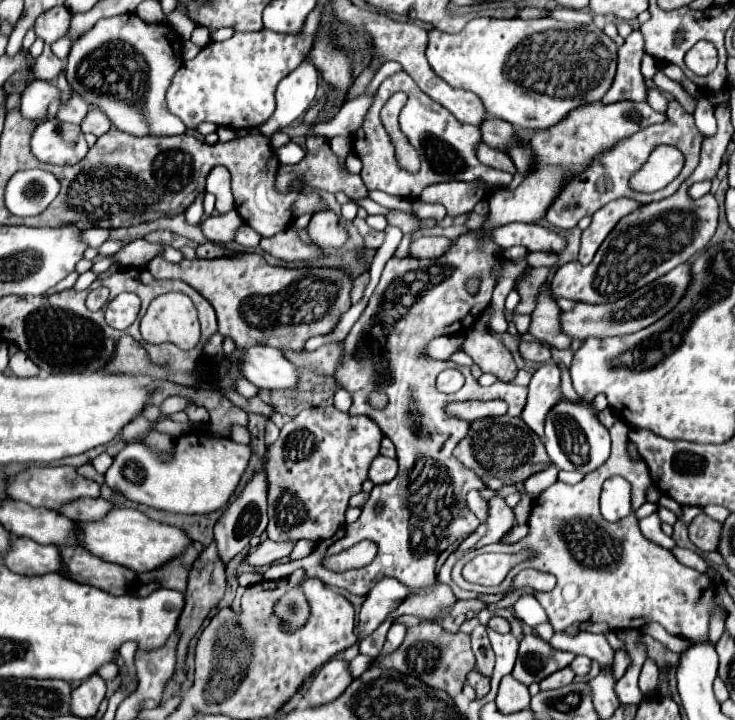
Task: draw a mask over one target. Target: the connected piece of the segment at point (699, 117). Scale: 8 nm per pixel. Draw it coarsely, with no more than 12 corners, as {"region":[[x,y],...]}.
{"region":[[698,99],[694,113],[696,127],[702,135],[710,135],[716,129],[714,107]]}

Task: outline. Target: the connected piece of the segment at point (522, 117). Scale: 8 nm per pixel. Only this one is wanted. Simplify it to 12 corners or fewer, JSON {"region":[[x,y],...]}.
{"region":[[474,17],[428,31],[448,85],[516,129],[598,101],[616,43],[596,25]]}

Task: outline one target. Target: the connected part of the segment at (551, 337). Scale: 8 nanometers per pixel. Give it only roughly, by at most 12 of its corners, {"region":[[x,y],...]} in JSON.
{"region":[[538,295],[528,333],[542,343],[568,349],[570,337],[558,331],[560,307]]}

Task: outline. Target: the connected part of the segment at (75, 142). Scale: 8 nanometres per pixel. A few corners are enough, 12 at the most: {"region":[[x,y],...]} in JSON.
{"region":[[40,123],[32,153],[44,163],[76,165],[88,153],[80,125]]}

